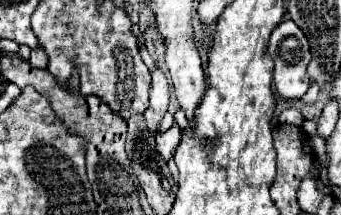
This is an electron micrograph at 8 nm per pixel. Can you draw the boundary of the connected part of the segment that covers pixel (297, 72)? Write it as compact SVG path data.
M282 21L270 37L270 55L274 59L274 85L280 97L300 99L310 87L308 63L312 59L306 35L294 21Z

